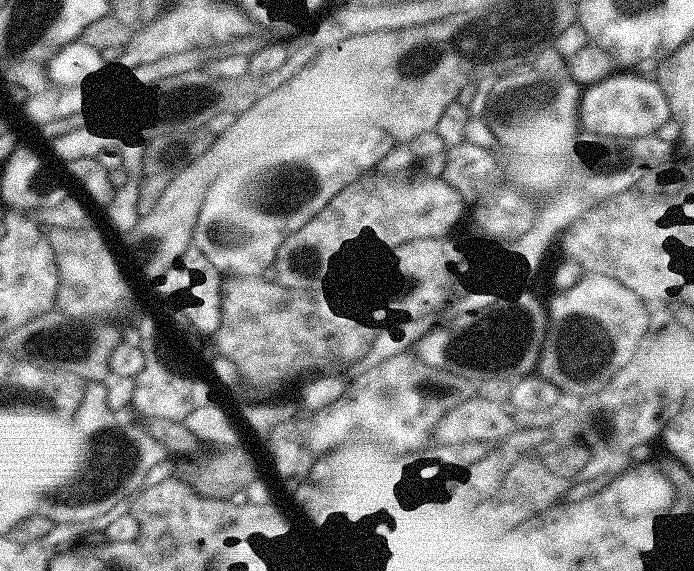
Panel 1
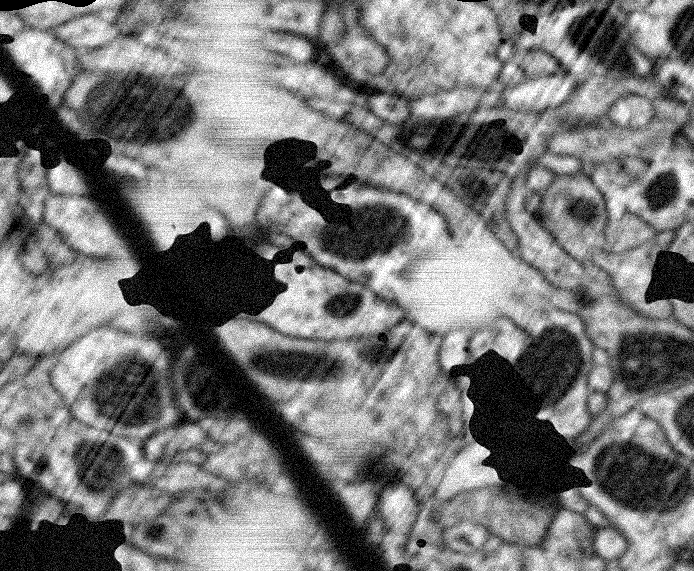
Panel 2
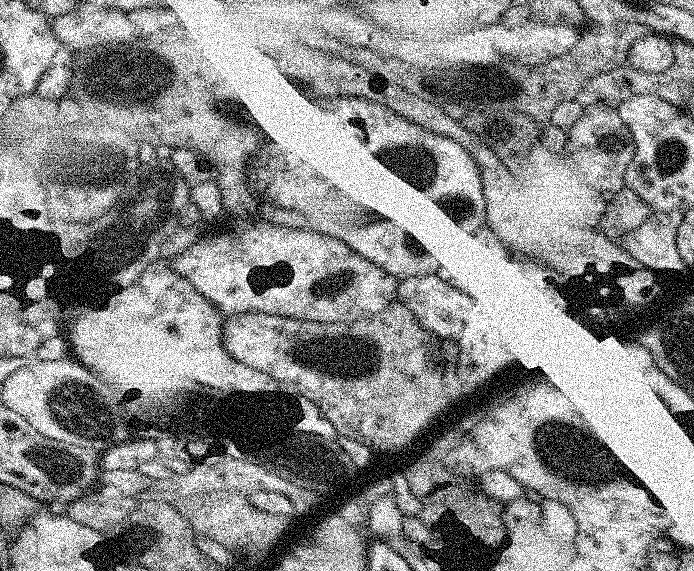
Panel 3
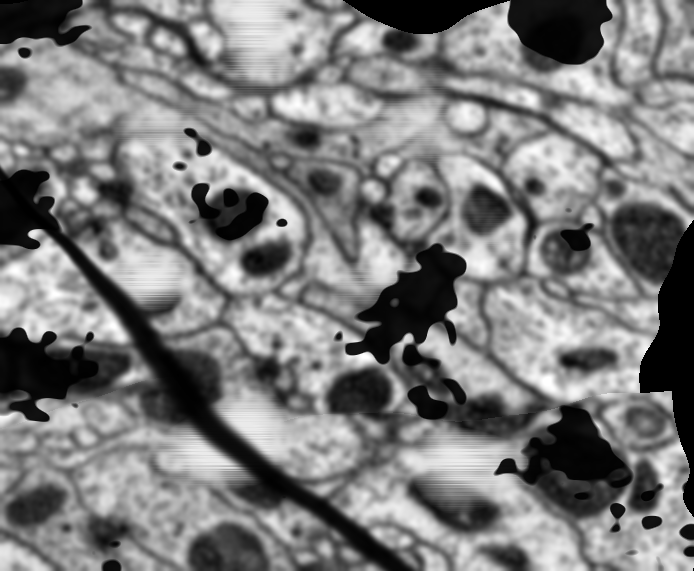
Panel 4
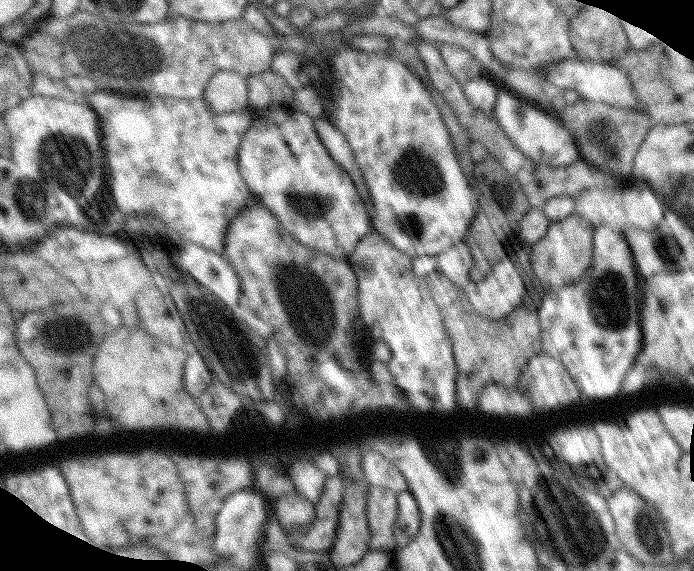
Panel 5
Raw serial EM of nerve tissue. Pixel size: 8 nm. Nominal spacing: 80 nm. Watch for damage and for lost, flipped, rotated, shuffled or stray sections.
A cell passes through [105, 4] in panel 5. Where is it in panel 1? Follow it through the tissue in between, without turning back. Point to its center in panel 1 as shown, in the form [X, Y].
[622, 105]

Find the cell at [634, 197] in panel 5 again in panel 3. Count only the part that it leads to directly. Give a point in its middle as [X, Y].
[652, 54]

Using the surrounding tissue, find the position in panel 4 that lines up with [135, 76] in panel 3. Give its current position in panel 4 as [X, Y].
[2, 90]

